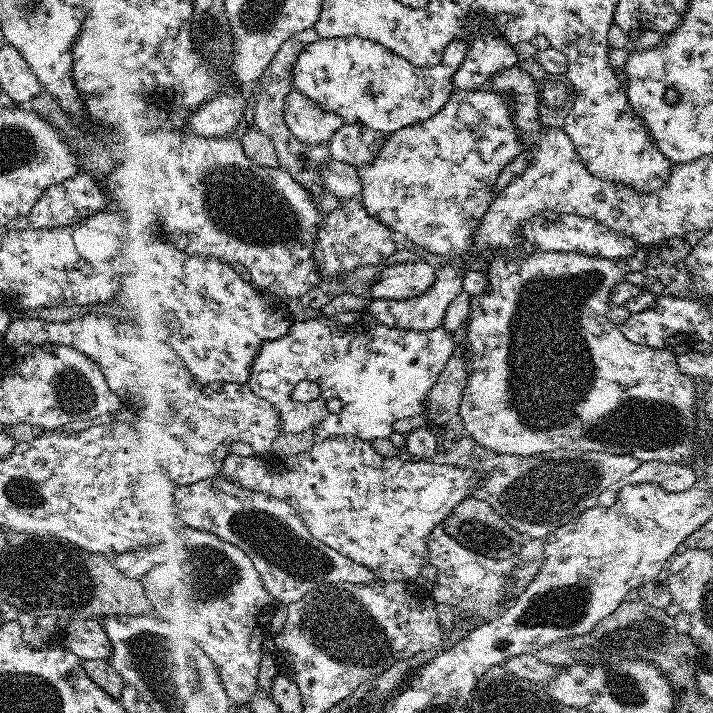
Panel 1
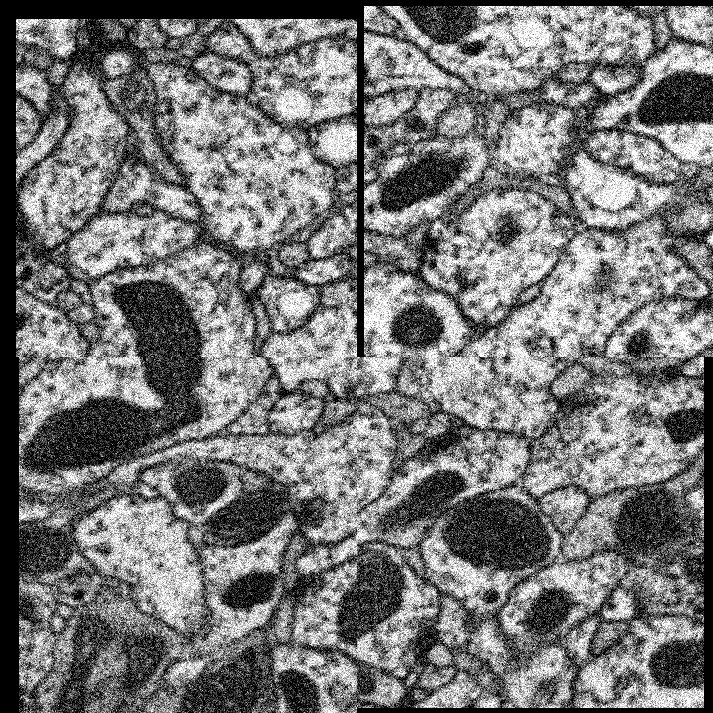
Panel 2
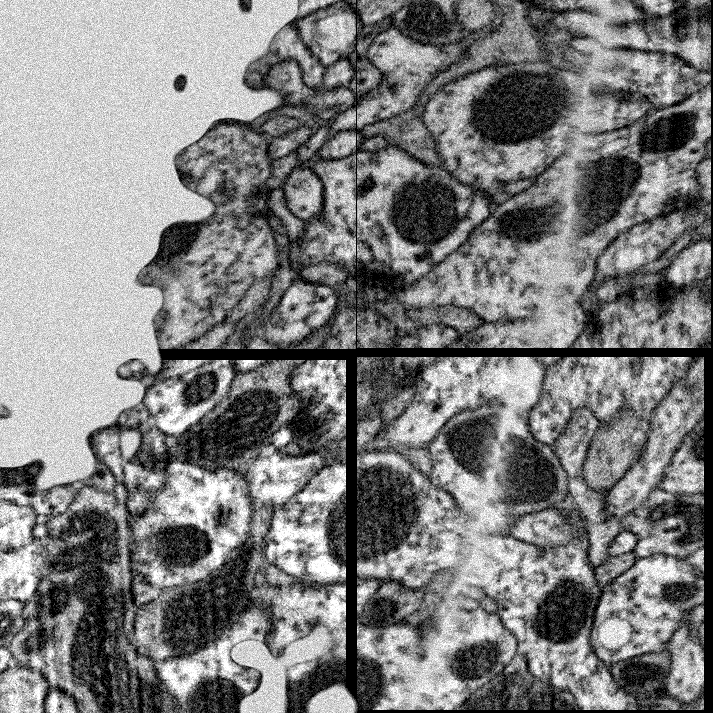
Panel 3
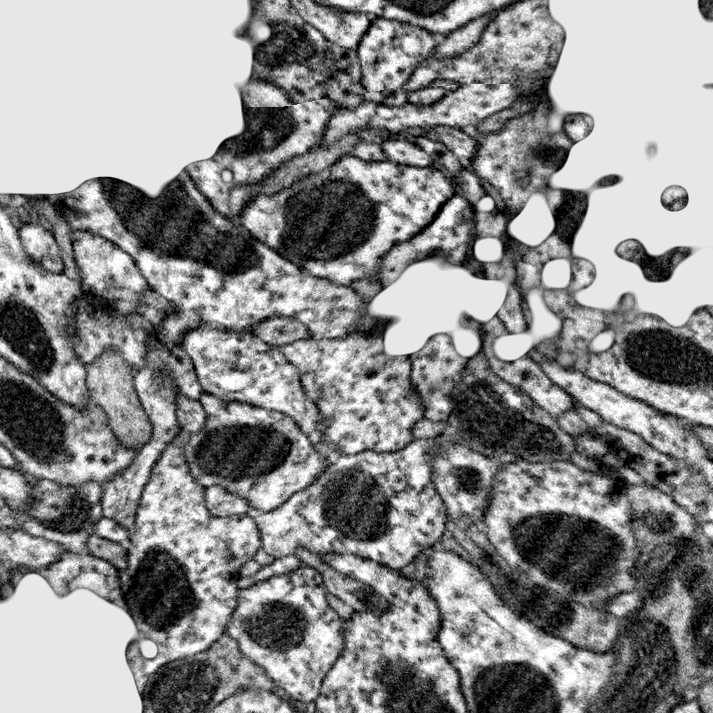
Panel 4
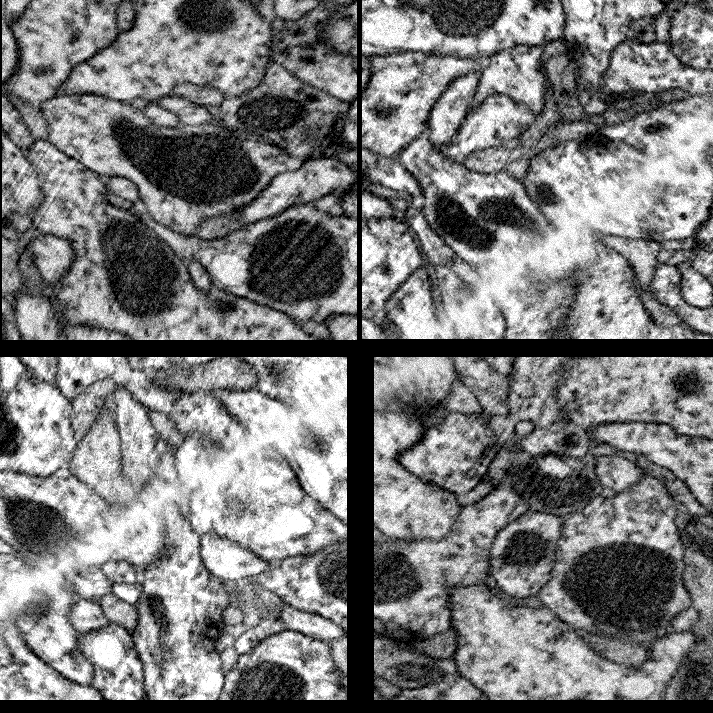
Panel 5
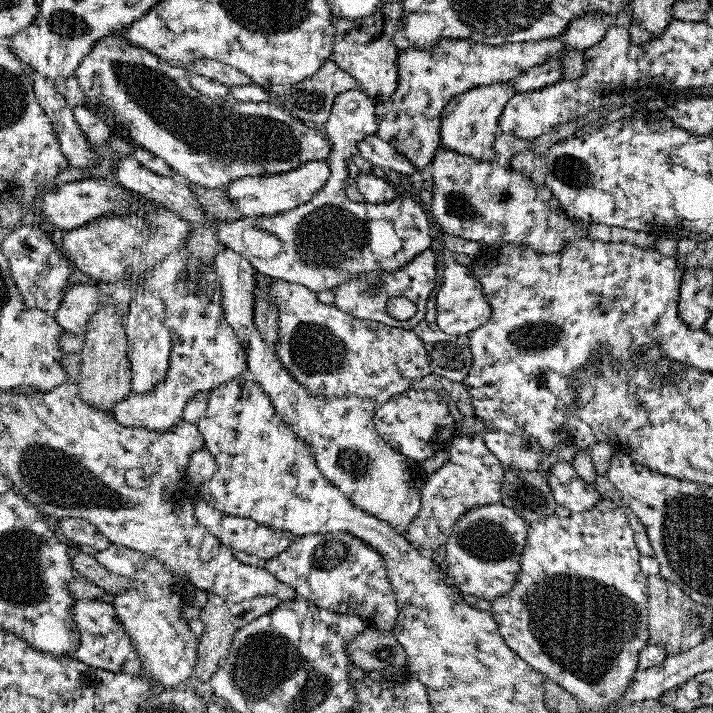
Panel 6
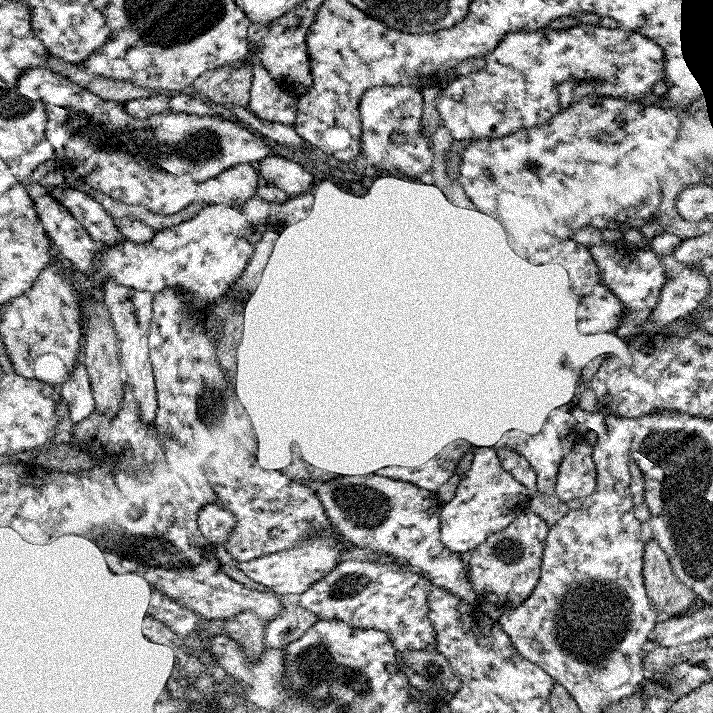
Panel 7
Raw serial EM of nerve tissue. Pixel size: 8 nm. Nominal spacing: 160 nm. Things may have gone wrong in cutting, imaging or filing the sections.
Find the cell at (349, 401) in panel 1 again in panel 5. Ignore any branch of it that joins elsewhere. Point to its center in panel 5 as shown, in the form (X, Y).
(307, 263)

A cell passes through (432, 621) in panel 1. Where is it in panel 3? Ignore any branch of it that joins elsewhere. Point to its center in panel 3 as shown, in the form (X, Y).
(372, 516)

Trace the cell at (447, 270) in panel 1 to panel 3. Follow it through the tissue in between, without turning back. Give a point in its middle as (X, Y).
(301, 190)

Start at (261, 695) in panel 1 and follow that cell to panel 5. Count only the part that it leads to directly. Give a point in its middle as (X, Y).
(242, 490)

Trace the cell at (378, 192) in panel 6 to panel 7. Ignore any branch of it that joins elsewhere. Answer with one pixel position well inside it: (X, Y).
(291, 177)

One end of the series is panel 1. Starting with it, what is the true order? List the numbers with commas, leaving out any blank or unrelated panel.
1, 2, 3, 4, 5, 6, 7

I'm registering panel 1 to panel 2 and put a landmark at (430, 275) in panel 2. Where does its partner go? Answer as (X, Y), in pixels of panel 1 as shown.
(269, 322)

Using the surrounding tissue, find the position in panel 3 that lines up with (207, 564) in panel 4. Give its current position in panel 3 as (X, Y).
(531, 584)

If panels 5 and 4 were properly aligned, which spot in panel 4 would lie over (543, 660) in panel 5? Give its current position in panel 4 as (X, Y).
(489, 620)

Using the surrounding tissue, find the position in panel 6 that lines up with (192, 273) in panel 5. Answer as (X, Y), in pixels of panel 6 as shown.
(221, 245)

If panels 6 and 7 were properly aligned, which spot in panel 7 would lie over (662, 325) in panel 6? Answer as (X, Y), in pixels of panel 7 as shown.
(618, 304)

